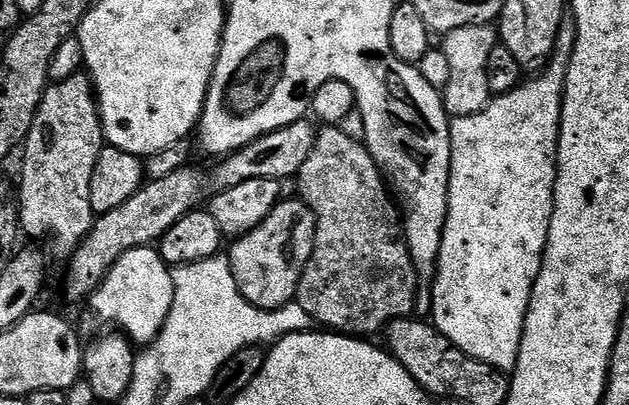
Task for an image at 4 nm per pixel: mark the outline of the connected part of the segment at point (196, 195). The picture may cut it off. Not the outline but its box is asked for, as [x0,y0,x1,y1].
[65,119,318,302]

